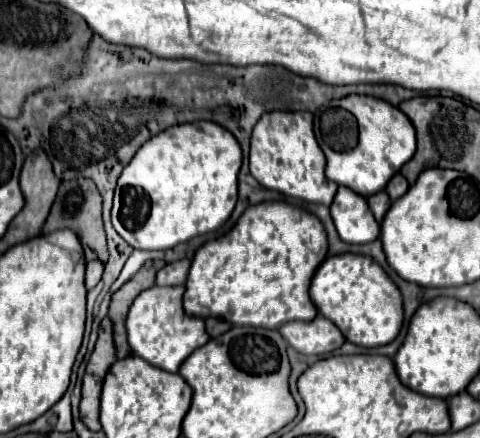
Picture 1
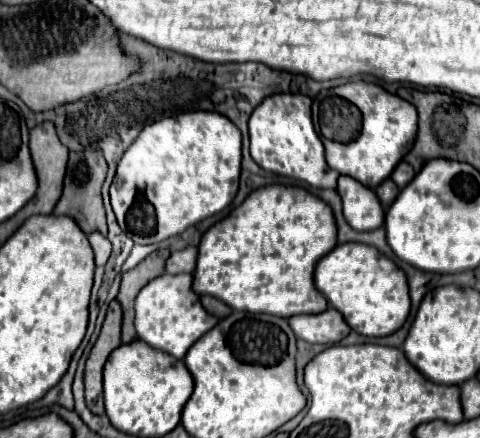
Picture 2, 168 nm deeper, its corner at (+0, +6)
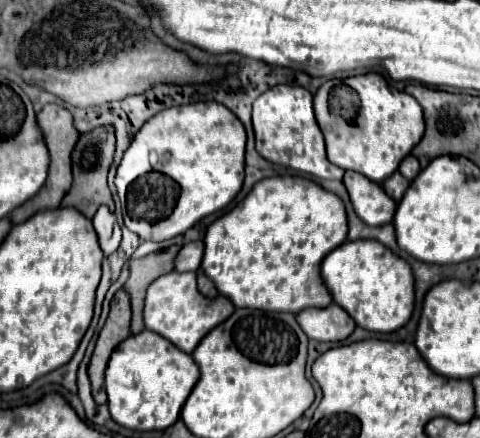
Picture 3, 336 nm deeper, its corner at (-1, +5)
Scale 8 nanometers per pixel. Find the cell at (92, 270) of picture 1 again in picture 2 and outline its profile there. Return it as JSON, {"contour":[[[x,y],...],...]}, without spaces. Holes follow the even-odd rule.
{"contour":[[[94,232],[94,234],[90,234],[88,236],[88,240],[90,240],[90,246],[92,246],[92,250],[94,250],[94,260],[96,260],[96,266],[104,266],[106,264],[106,260],[108,260],[108,256],[110,256],[110,242],[108,242],[108,238],[104,238],[102,234],[98,234],[98,232]]]}

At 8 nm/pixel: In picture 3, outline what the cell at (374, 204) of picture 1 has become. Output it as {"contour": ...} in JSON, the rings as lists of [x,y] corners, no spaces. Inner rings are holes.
{"contour":[[[397,171],[393,177],[389,177],[385,183],[383,183],[383,189],[389,197],[393,197],[395,201],[399,201],[403,197],[403,191],[409,187],[409,181]]]}

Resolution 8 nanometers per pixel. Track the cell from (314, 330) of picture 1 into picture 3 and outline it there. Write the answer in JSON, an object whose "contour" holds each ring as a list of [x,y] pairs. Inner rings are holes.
{"contour":[[[331,303],[327,307],[309,307],[297,313],[297,321],[309,339],[317,341],[343,341],[347,339],[357,323],[345,313],[343,307]]]}

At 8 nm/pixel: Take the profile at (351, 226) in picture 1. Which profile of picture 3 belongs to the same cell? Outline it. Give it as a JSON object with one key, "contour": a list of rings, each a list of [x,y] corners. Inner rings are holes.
{"contour":[[[345,171],[343,183],[349,191],[355,213],[367,225],[377,227],[393,221],[397,203],[383,191],[379,183],[373,183],[367,177],[361,177],[361,173],[349,173],[349,171]]]}

